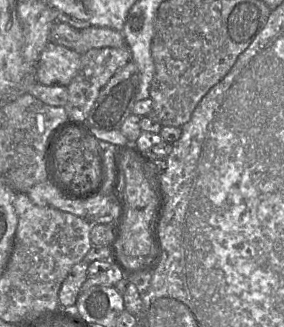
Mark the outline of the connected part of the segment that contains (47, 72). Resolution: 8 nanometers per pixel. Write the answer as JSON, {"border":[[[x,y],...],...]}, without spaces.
{"border":[[[48,42],[37,63],[37,80],[46,86],[67,87],[80,68],[81,54]]]}

